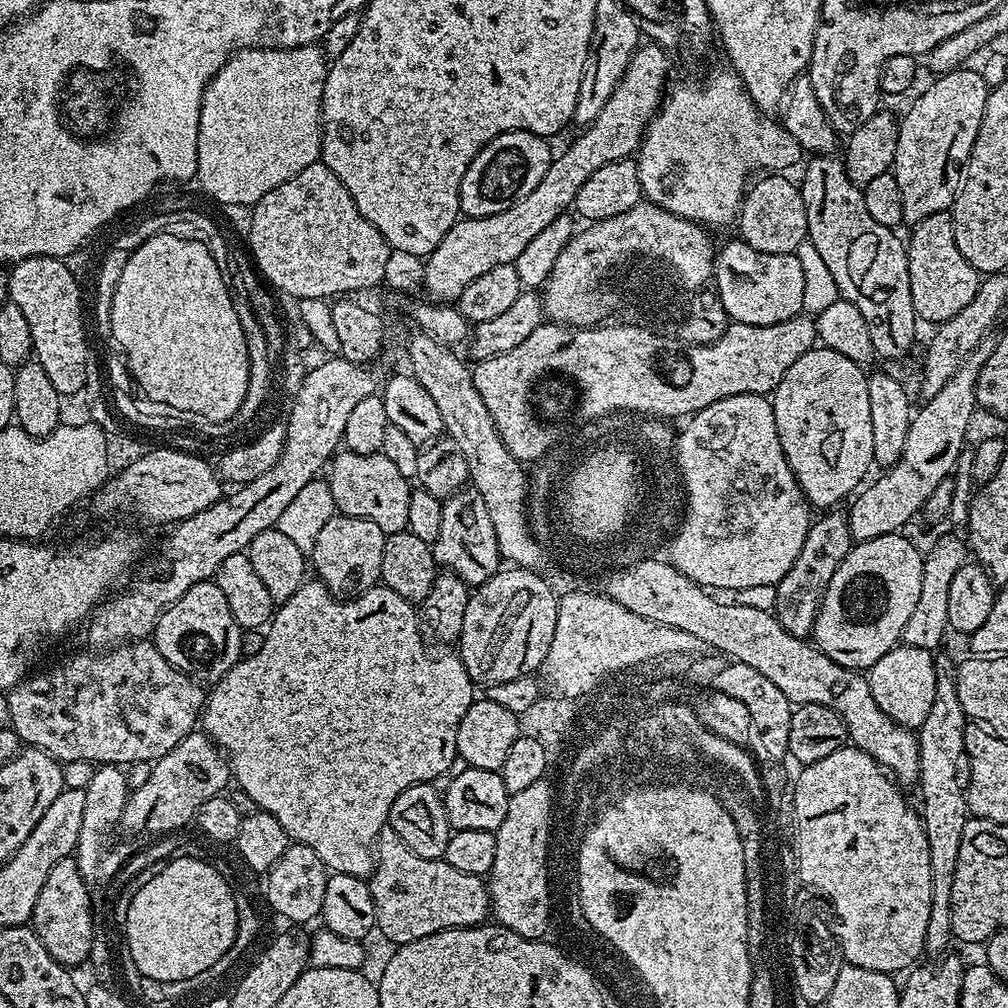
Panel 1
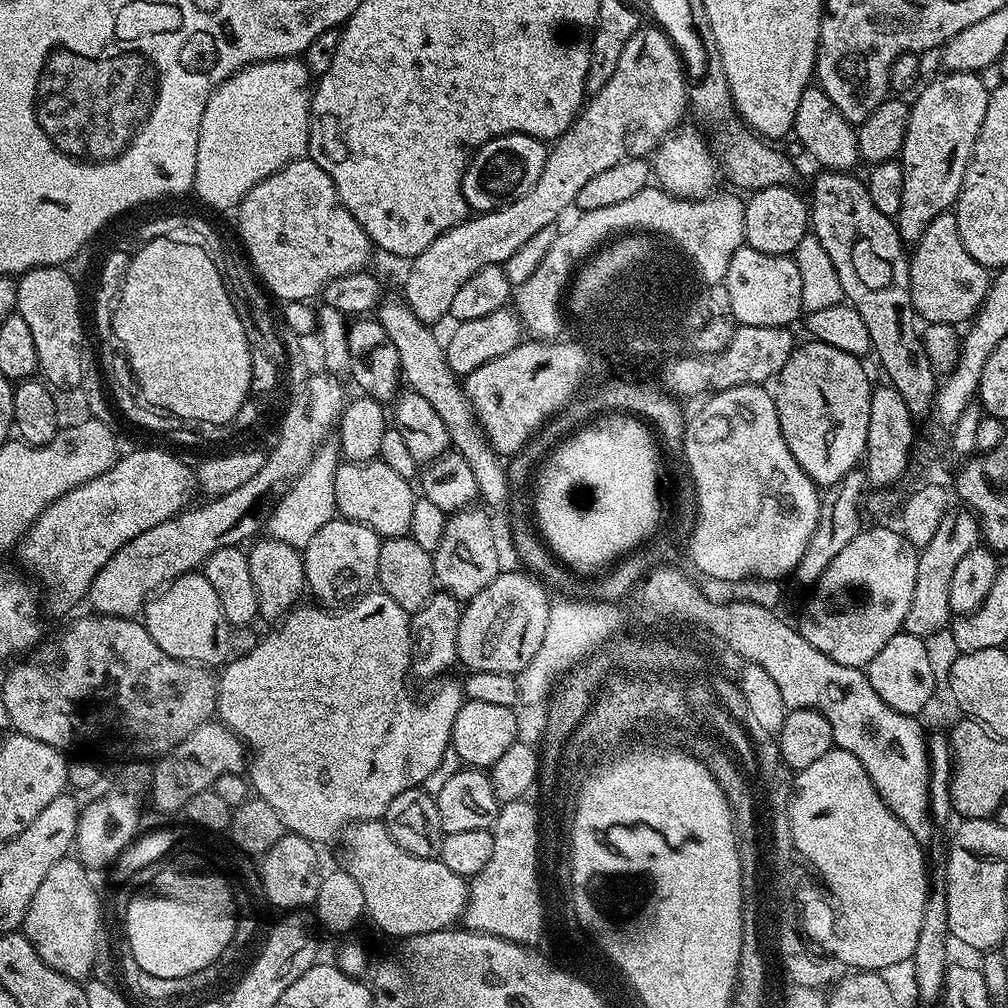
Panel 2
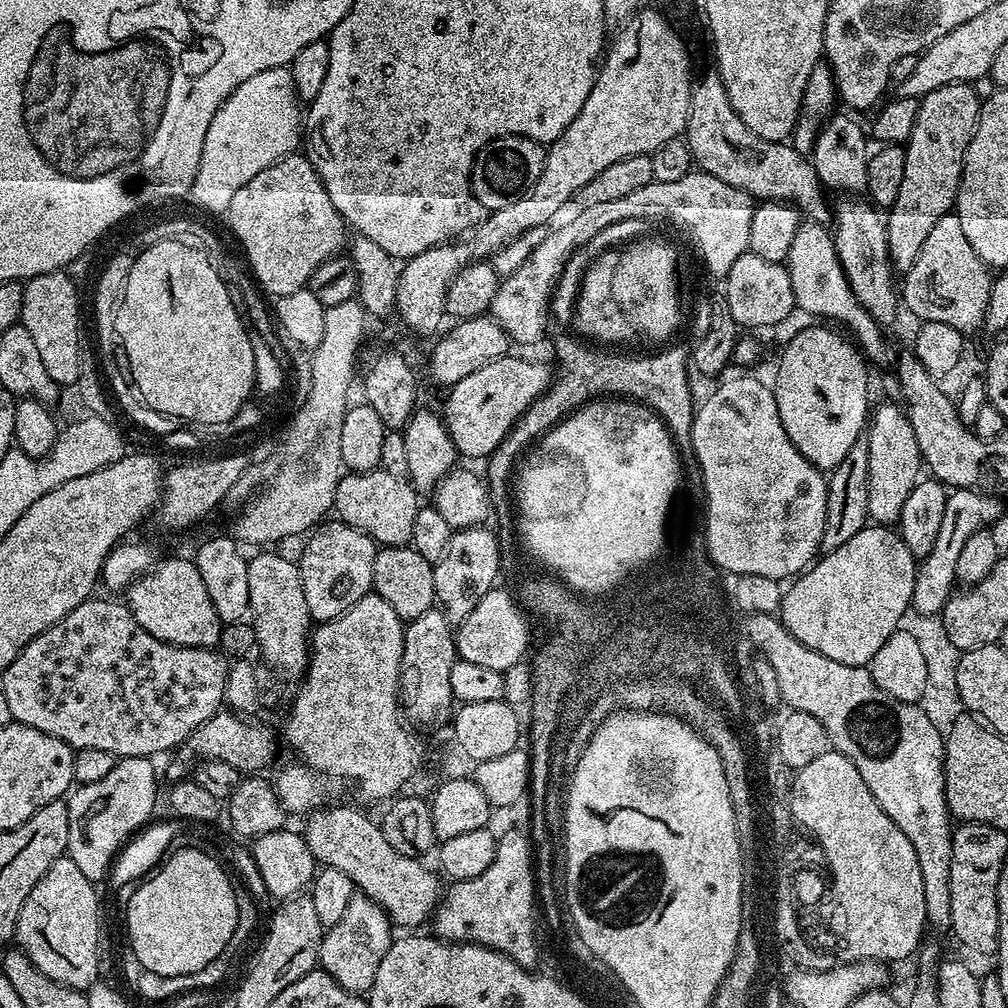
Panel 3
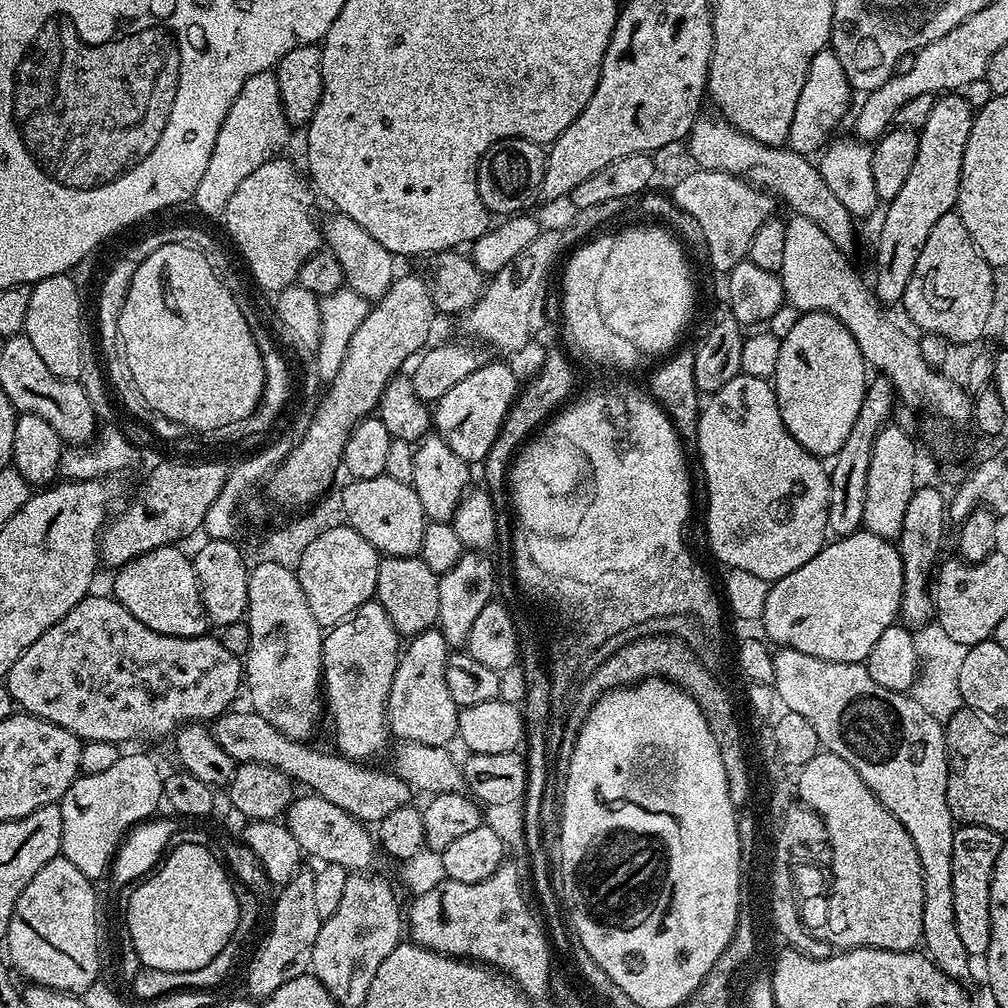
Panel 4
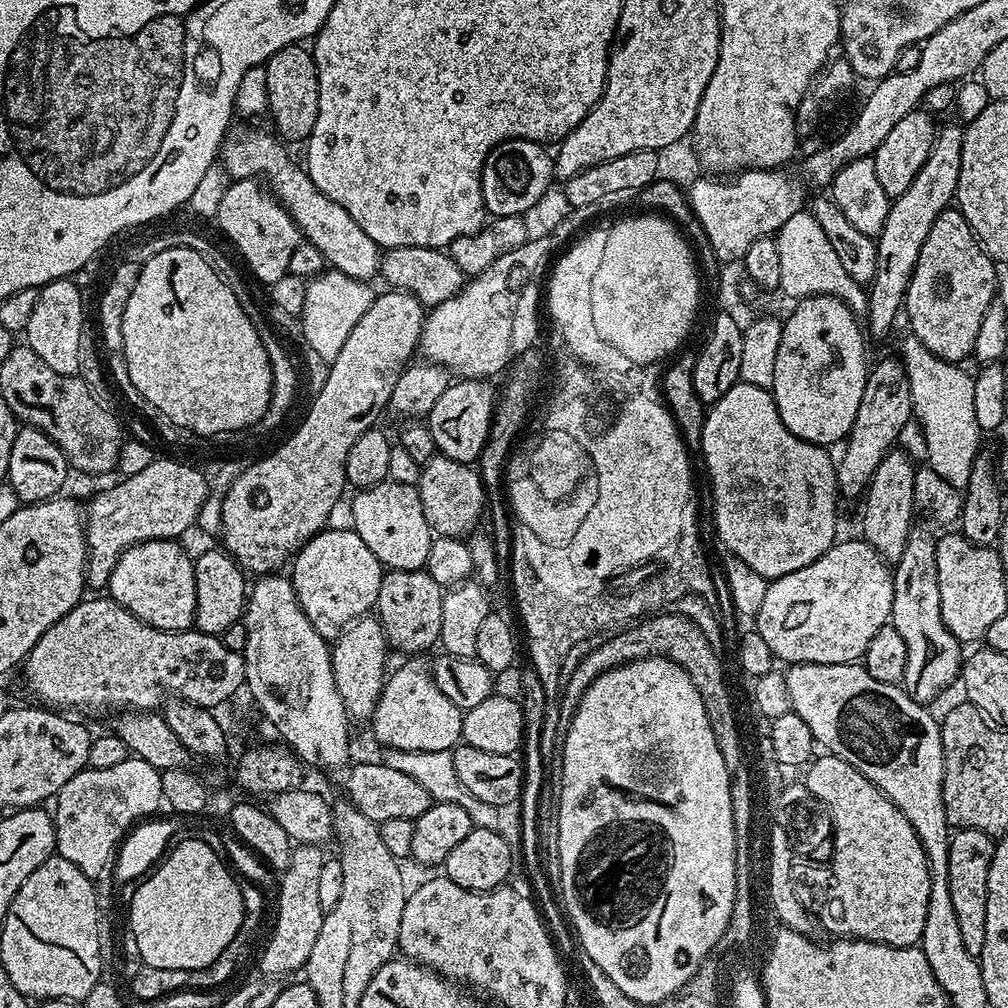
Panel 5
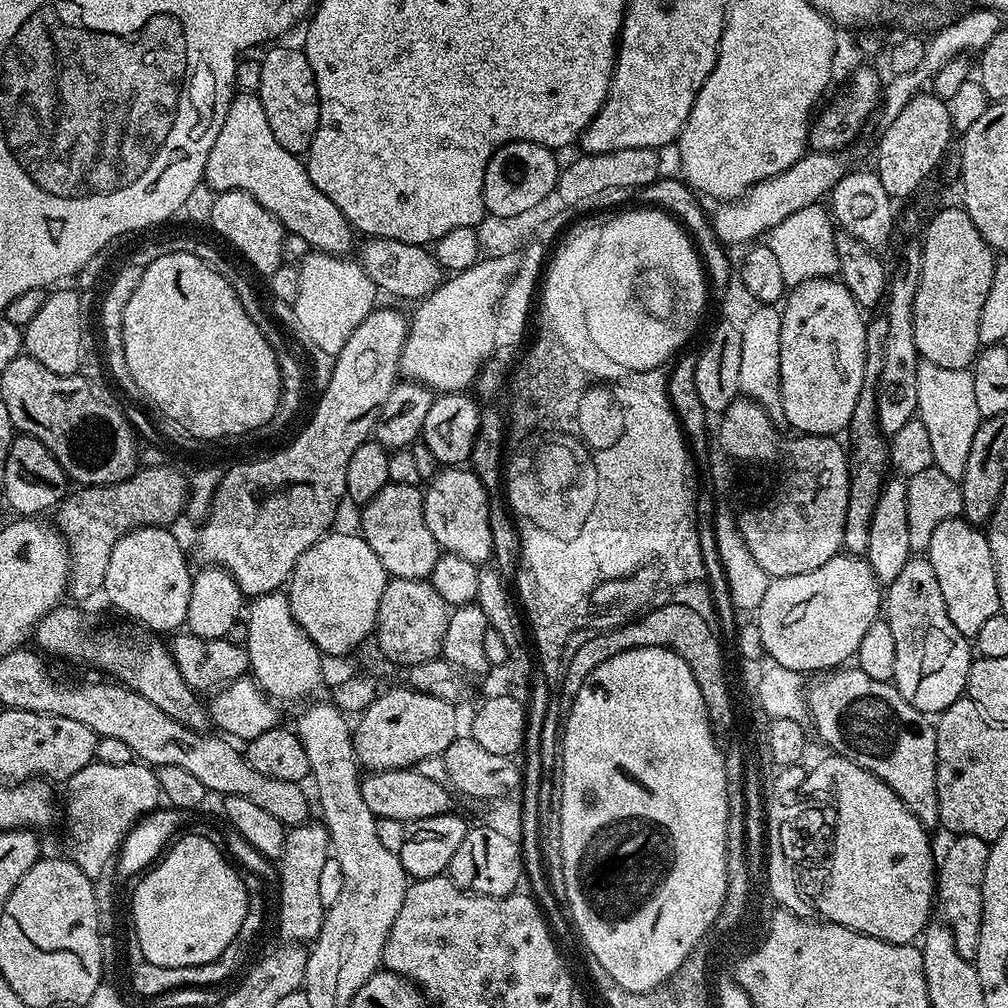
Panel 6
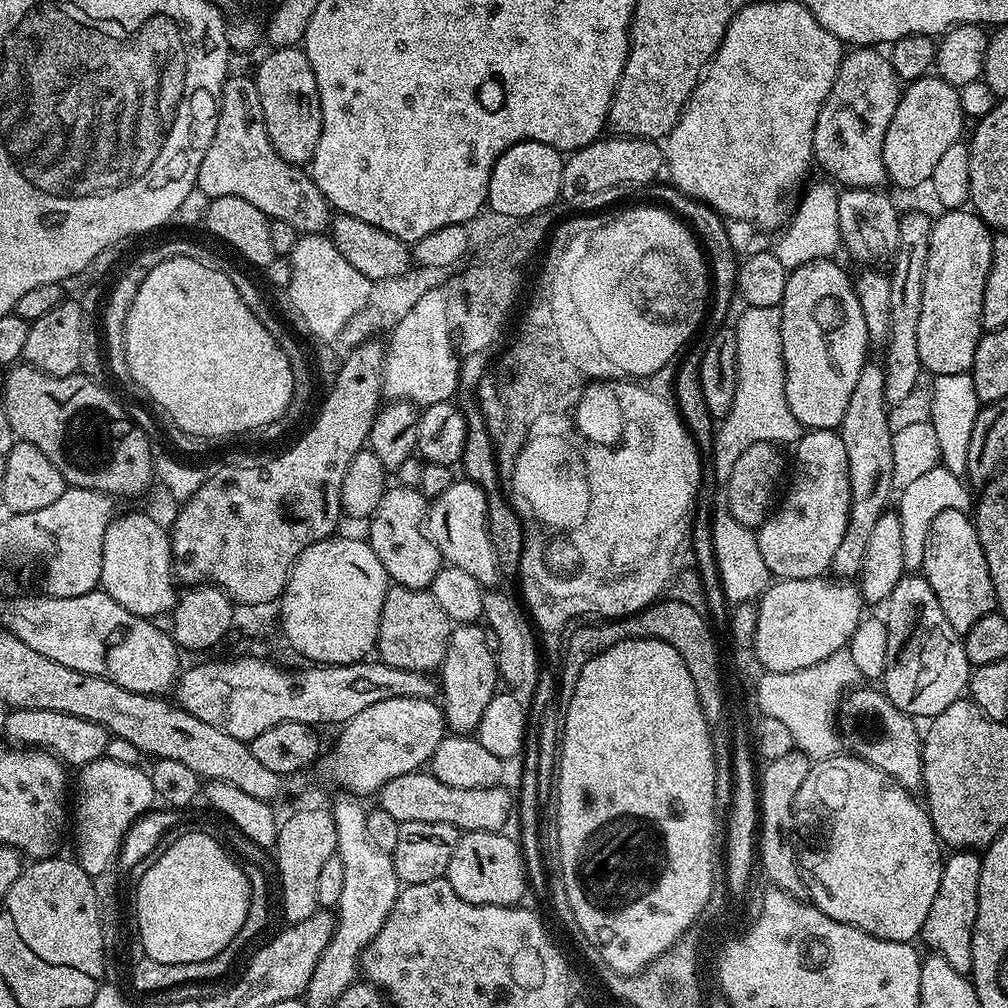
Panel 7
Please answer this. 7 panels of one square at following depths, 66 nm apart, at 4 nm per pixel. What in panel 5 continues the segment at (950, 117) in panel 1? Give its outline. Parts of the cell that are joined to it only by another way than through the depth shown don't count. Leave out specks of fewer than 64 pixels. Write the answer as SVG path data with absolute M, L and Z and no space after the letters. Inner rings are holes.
M959 123L948 124L936 133L936 140L932 143L930 154L926 162L922 162L922 170L914 174L914 182L906 186L906 190L900 196L895 197L888 205L886 222L882 226L880 235L875 237L876 265L874 266L874 278L867 285L868 308L866 311L866 332L869 337L880 340L896 324L896 319L901 319L904 306L904 296L908 293L910 278L916 269L918 254L922 254L922 242L926 242L926 234L930 234L930 226L934 226L934 218L942 214L945 208L953 203L958 186L958 170L962 162L962 142L964 141L964 128Z

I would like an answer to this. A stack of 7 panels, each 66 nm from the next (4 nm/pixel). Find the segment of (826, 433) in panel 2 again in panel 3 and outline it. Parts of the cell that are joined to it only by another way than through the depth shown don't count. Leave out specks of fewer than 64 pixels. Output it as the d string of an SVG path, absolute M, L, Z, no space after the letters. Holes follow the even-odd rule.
M804 328L801 332L794 333L793 336L789 338L788 345L784 348L784 353L780 356L780 365L776 368L776 384L774 383L776 405L778 406L780 421L786 430L786 434L790 438L790 442L794 442L794 446L797 450L799 450L799 452L818 469L831 470L836 468L838 462L842 462L842 458L846 458L846 454L850 454L854 442L861 439L862 433L865 431L866 425L869 423L870 407L868 408L867 367L869 368L869 365L866 363L865 357L858 351L857 345L853 343L851 339L846 338L846 340L843 340L843 338L832 328Z

